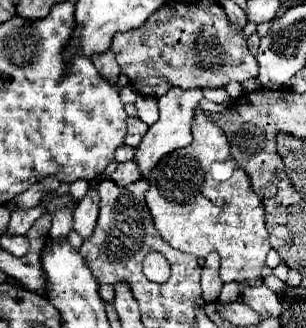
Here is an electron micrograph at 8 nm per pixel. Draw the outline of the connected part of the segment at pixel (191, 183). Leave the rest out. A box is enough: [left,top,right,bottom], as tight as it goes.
[146,100,272,282]

